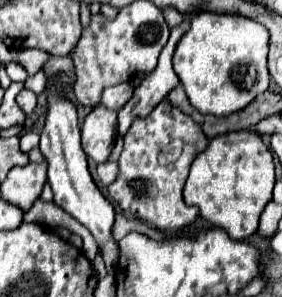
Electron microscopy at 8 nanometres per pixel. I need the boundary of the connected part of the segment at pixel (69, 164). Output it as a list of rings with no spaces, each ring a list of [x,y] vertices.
[[[55,88],[49,92],[49,110],[47,110],[39,148],[45,160],[49,162],[49,184],[55,194],[55,204],[67,210],[77,222],[89,228],[89,232],[95,236],[97,244],[101,246],[98,252],[102,255],[107,271],[111,273],[111,268],[114,268],[119,260],[118,244],[115,244],[111,238],[115,212],[113,212],[111,202],[95,186],[87,170],[87,156],[81,148],[81,130],[77,122],[77,110],[67,98],[61,98]]]

